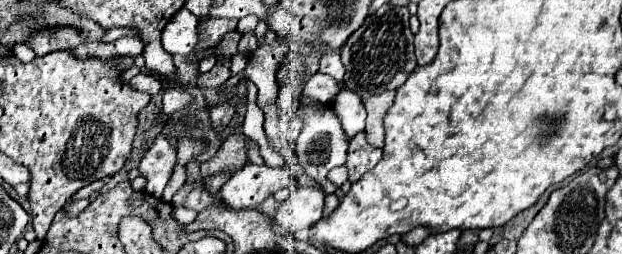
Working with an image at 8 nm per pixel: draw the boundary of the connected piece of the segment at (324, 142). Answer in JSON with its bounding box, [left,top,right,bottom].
[297,105,347,195]

